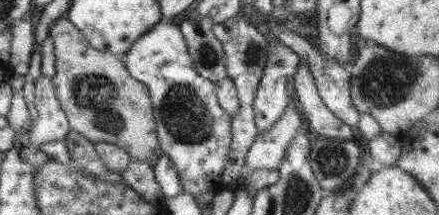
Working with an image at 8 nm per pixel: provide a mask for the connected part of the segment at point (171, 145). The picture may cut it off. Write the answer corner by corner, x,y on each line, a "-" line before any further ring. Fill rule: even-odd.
170,20
157,22
149,31
133,42
129,51
123,55
123,61
125,61
129,75
144,83
149,92
151,101
153,101
153,115
160,148
177,168
184,192
195,197
206,191
215,191
216,193
226,189
222,173
227,165
232,142
232,116
219,105
216,82
199,75
194,68
186,39
180,32
180,27
171,23

